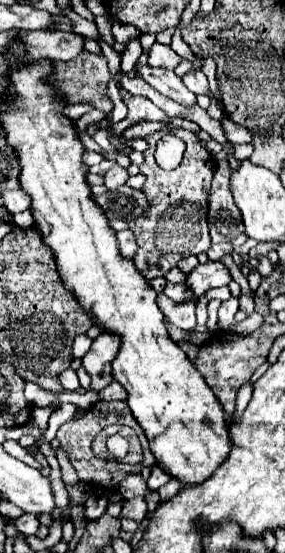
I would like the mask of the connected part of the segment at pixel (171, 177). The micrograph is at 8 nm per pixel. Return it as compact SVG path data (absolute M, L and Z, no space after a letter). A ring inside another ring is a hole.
M164 129L156 131L146 137L148 149L144 151L144 163L140 165L140 173L146 177L146 183L142 191L150 199L150 209L138 217L138 221L130 221L128 229L134 233L138 251L134 257L136 269L146 277L164 277L176 263L190 255L200 255L210 249L210 235L208 235L208 195L210 195L210 183L214 175L214 161L212 155L198 145L198 137L192 131L186 129ZM174 133L186 143L186 153L182 163L172 169L164 171L154 161L154 149L156 141L166 135Z

